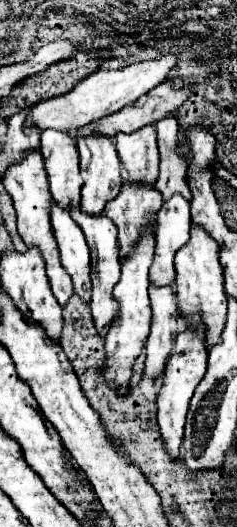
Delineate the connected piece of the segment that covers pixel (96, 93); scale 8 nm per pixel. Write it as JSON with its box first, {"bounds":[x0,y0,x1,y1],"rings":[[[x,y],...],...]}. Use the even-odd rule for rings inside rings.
{"bounds":[28,54,178,132],"rings":[[[164,54],[156,60],[136,62],[118,70],[98,70],[90,74],[86,80],[82,80],[78,86],[74,86],[70,92],[36,104],[28,114],[28,124],[36,124],[42,130],[54,128],[54,130],[64,130],[64,132],[70,128],[86,126],[94,120],[100,120],[108,114],[122,110],[126,104],[132,104],[134,100],[150,92],[150,88],[156,88],[160,82],[166,80],[168,72],[176,68],[176,62],[178,62],[176,54]]]}

